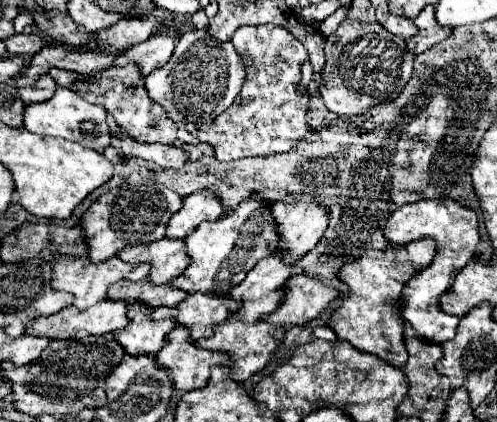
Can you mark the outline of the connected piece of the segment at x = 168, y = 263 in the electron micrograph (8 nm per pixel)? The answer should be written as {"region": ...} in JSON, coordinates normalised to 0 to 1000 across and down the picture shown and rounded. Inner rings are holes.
{"region":[[[324,566],[296,581],[252,585],[252,595],[243,595],[243,604],[235,609],[252,614],[252,623],[264,623],[264,628],[300,623],[304,628],[300,666],[316,675],[340,671],[344,661],[360,656],[380,628],[380,604],[372,600],[368,566],[356,566],[356,571]]]}

